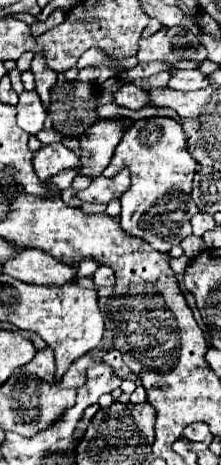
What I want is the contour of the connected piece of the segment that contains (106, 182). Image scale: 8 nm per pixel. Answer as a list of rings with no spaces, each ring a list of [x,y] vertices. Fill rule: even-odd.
[[[121,170],[117,178],[97,176],[97,180],[93,180],[87,190],[77,192],[77,198],[83,202],[109,204],[111,200],[119,200],[127,188],[129,188],[129,170]]]

